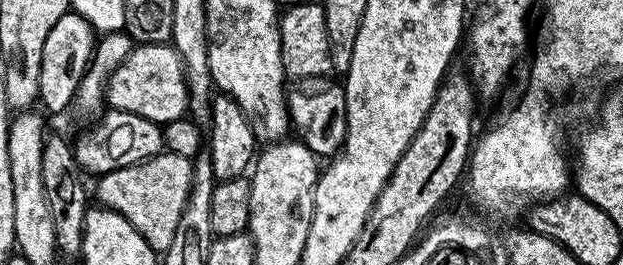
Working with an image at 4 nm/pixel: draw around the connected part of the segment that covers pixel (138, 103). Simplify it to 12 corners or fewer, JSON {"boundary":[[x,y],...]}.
{"boundary":[[134,45],[104,101],[164,124],[186,117],[189,89],[172,45]]}

